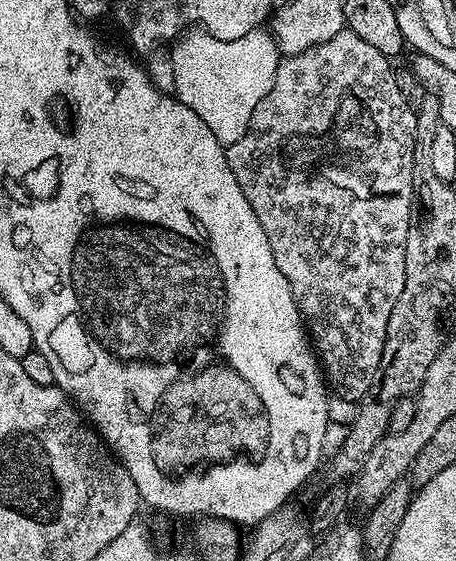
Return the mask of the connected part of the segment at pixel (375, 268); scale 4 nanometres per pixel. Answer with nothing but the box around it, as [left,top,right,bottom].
[226,27,417,403]

